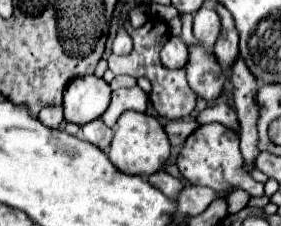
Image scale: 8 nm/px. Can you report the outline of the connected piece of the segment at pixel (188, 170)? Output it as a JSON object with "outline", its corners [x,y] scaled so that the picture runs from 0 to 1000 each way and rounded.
{"outline":[[[733,549],[733,558],[712,558],[698,584],[683,584],[655,628],[626,726],[648,779],[698,823],[740,823],[740,832],[762,832],[769,850],[804,832],[868,832],[890,867],[940,867],[940,814],[897,796],[861,717],[861,690],[847,664],[847,593],[819,584],[790,549]]]}

